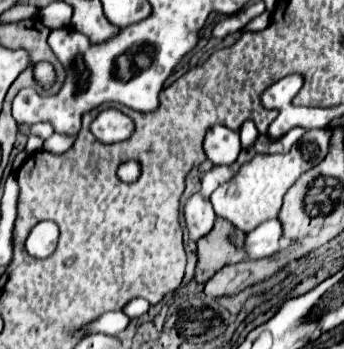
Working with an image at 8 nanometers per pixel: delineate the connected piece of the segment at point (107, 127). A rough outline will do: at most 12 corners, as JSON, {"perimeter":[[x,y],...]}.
{"perimeter":[[103,109],[90,125],[101,142],[124,141],[134,123],[117,109]]}

